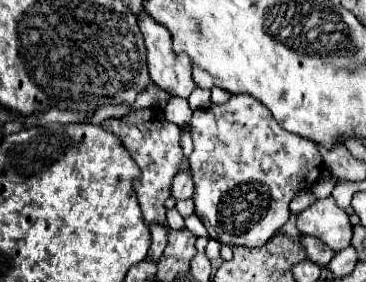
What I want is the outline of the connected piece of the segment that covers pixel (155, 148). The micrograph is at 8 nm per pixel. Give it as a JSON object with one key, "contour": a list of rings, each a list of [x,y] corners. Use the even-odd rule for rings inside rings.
{"contour":[[[137,110],[125,116],[123,120],[115,120],[115,118],[105,120],[101,126],[123,140],[125,148],[141,168],[141,178],[135,180],[135,192],[139,198],[139,206],[143,210],[145,224],[151,224],[151,222],[165,224],[165,200],[171,196],[173,176],[179,172],[179,164],[183,162],[183,150],[179,144],[183,130],[177,124],[167,122],[159,110]],[[147,132],[151,132],[151,138]]]}

